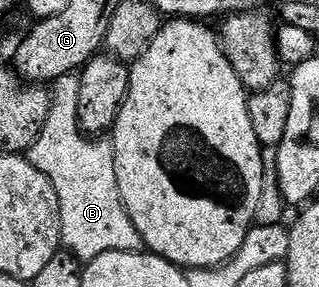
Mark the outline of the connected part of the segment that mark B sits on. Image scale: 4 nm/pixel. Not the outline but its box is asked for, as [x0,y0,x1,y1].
[26,74,145,262]

